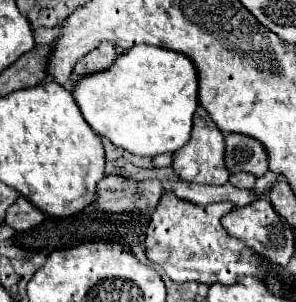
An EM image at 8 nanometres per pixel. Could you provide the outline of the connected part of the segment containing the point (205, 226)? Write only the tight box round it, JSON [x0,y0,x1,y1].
[145,192,273,284]

